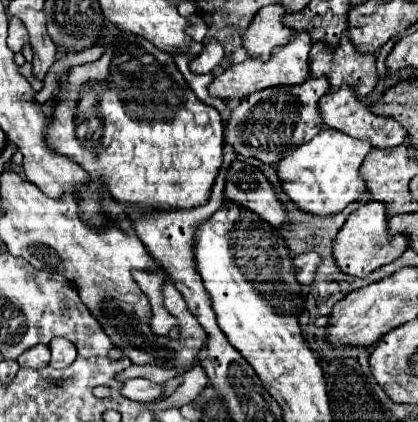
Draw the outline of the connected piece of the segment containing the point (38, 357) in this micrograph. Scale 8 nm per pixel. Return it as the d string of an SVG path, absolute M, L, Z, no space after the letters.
M35 345L31 349L27 349L25 353L21 353L17 357L17 363L21 367L31 367L31 369L41 369L49 363L49 347L47 345Z

